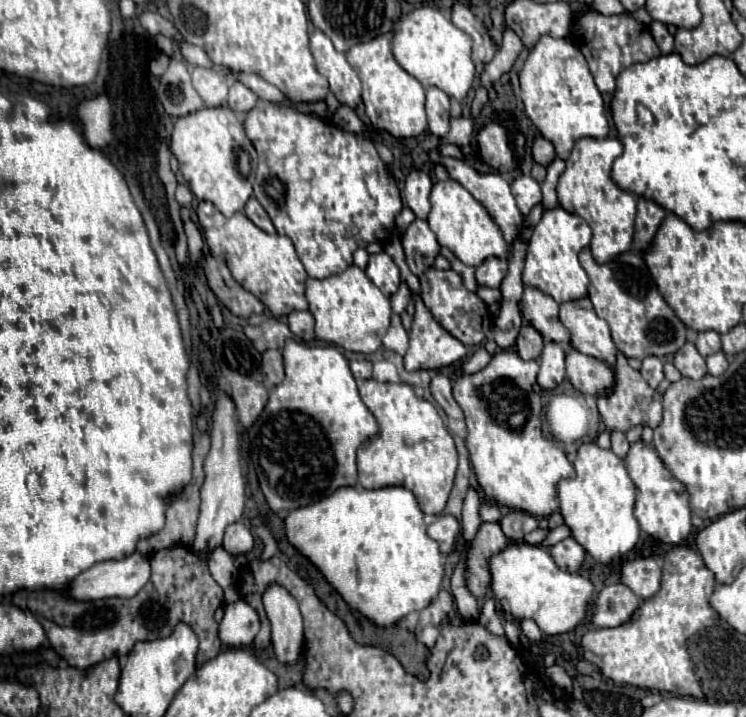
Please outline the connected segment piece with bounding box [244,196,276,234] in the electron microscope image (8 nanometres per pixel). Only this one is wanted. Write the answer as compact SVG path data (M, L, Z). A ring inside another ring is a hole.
M254 196L246 202L244 212L246 212L246 216L248 216L258 228L262 228L264 232L268 232L268 234L274 234L274 232L276 232L274 226L272 226L272 222L270 222L270 218L268 218L268 214L266 214L266 210L260 206L260 202L258 202Z

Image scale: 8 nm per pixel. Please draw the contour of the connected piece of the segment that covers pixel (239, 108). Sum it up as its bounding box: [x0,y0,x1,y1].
[228,82,258,112]

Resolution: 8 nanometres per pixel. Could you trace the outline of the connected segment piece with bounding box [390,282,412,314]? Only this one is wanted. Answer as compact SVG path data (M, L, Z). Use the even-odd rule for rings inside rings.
M402 282L400 284L400 288L398 288L398 292L390 298L390 302L392 302L392 310L396 312L396 314L402 314L404 310L406 310L406 304L412 300L412 292L410 292L410 288Z

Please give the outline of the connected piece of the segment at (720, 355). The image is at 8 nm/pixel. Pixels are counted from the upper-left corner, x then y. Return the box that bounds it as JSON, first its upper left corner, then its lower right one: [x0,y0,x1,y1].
[706,350,728,376]

